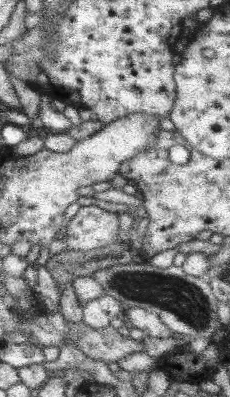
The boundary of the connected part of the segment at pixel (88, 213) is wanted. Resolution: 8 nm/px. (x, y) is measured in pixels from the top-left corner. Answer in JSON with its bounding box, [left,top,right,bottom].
[61,205,130,251]

